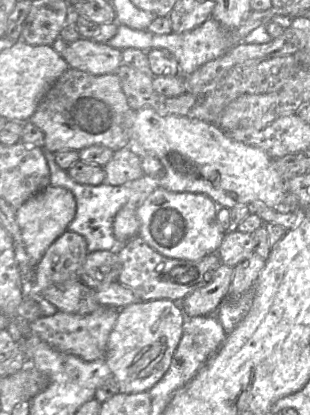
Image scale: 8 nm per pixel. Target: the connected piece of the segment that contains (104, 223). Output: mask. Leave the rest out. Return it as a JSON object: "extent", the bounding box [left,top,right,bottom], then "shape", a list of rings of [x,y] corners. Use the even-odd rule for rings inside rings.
{"extent":[43,146,131,251],"shape":[[[43,146],[43,153],[50,169],[50,185],[64,187],[72,192],[76,200],[76,214],[67,230],[83,236],[87,241],[88,251],[115,251],[117,240],[113,233],[113,220],[117,212],[129,201],[131,189],[128,185],[113,186],[106,182],[100,185],[87,185],[75,182],[55,161],[53,152]]]}

